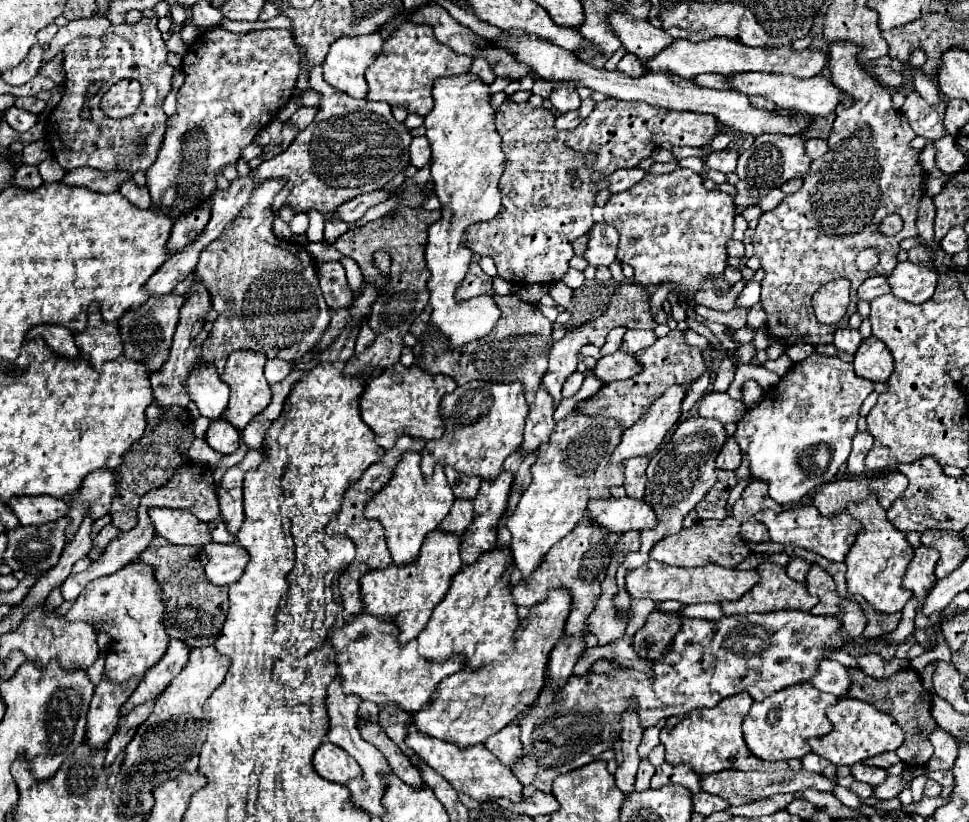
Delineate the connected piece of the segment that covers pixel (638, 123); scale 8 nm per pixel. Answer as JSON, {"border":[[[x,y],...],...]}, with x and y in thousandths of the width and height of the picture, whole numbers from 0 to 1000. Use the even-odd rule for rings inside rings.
{"border":[[[522,120],[516,128],[512,137],[512,155],[518,164],[520,186],[524,191],[520,213],[516,218],[518,257],[508,269],[485,276],[483,283],[479,286],[479,298],[487,308],[508,313],[512,320],[514,335],[520,342],[526,342],[530,347],[551,347],[551,344],[570,347],[572,342],[578,342],[582,337],[582,332],[586,330],[586,318],[592,310],[590,296],[596,288],[605,286],[607,279],[613,274],[611,269],[613,240],[619,230],[627,227],[627,220],[611,223],[609,213],[613,208],[625,215],[634,210],[636,206],[658,203],[663,193],[671,191],[675,179],[679,181],[687,172],[693,176],[729,179],[741,162],[741,147],[735,140],[716,137],[716,135],[681,133],[681,130],[665,128],[665,123],[638,123],[638,120],[625,120],[625,123],[615,125],[613,135],[592,159],[576,159],[572,155],[572,147],[574,147],[572,135],[566,135],[561,130],[549,130],[545,123],[530,125]],[[607,186],[615,189],[611,201],[605,201],[603,196]],[[590,215],[601,220],[596,230],[590,227]]]}

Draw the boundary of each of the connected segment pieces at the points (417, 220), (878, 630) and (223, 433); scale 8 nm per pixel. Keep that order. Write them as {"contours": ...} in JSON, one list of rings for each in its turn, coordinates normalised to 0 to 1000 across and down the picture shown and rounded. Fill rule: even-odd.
{"contours":[[[[417,254],[409,264],[400,264],[400,269],[394,269],[396,276],[390,276],[388,271],[382,271],[374,279],[363,279],[355,283],[345,300],[357,310],[363,313],[372,327],[378,342],[386,347],[396,347],[398,356],[390,361],[390,366],[384,371],[382,383],[382,400],[390,405],[388,415],[376,425],[372,432],[365,432],[359,439],[357,454],[369,454],[380,446],[400,446],[413,439],[413,427],[417,425],[417,408],[423,403],[423,395],[427,388],[440,376],[442,371],[442,325],[438,322],[438,293],[442,293],[442,274],[446,269],[454,266],[454,257],[431,257],[431,254]],[[386,305],[400,305],[405,310],[405,325],[402,325],[402,342],[398,344],[392,335],[392,330],[386,325],[384,308]]],[[[888,736],[888,738],[892,741],[892,746],[896,751],[896,760],[892,765],[894,777],[904,777],[904,775],[921,770],[927,763],[929,751],[931,751],[931,746],[923,746],[923,748],[912,751],[912,746],[904,746],[904,741],[900,741],[898,736]]],[[[227,510],[227,512],[219,512],[215,524],[213,524],[213,539],[229,551],[229,554],[237,554],[246,546],[248,539],[248,527],[244,519],[239,519],[235,512]]]]}

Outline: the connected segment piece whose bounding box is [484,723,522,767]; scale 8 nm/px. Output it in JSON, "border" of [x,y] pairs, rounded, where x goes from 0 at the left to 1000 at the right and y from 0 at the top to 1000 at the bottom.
{"border":[[[526,880],[524,884],[520,884],[518,889],[514,889],[512,894],[504,897],[499,901],[499,906],[524,933],[528,933],[528,926],[533,923],[533,918],[539,916],[539,904],[537,904],[537,884],[535,880]]]}

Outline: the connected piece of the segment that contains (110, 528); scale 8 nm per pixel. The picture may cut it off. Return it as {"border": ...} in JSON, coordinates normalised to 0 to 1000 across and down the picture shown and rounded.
{"border":[[[109,639],[99,653],[97,653],[97,665],[109,665],[118,653],[122,653],[124,651],[124,646],[118,641],[118,639]]]}

